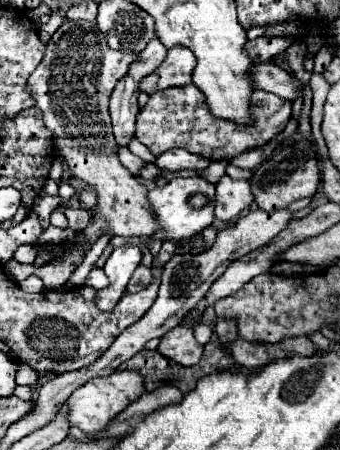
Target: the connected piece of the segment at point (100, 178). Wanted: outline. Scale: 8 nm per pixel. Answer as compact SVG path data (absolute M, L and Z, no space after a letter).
M66 19L50 37L44 59L30 75L28 87L36 107L42 109L44 125L54 133L54 145L60 157L68 163L72 177L88 183L98 195L90 223L72 239L58 245L62 253L76 245L84 245L88 251L106 233L144 237L158 229L150 209L146 209L146 187L118 161L118 145L108 115L108 101L114 85L136 59L138 55L110 49L106 35L96 29L96 23Z

